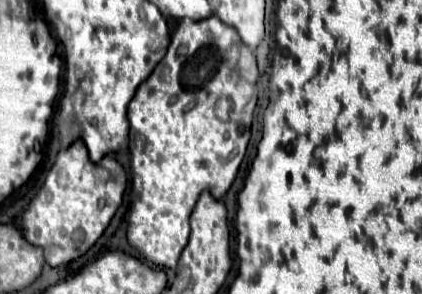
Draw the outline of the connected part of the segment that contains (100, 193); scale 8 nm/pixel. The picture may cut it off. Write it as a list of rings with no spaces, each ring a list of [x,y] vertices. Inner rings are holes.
[[[81,139],[69,149],[61,149],[41,191],[31,199],[21,215],[21,227],[29,243],[43,247],[45,261],[51,267],[71,263],[83,255],[105,231],[125,191],[123,169],[113,157],[93,163]]]

